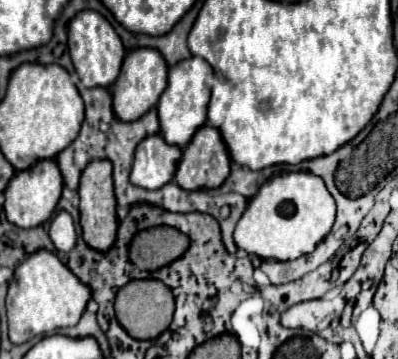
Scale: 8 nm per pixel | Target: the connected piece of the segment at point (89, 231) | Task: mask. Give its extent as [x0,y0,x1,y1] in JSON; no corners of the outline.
[79,161,117,251]

